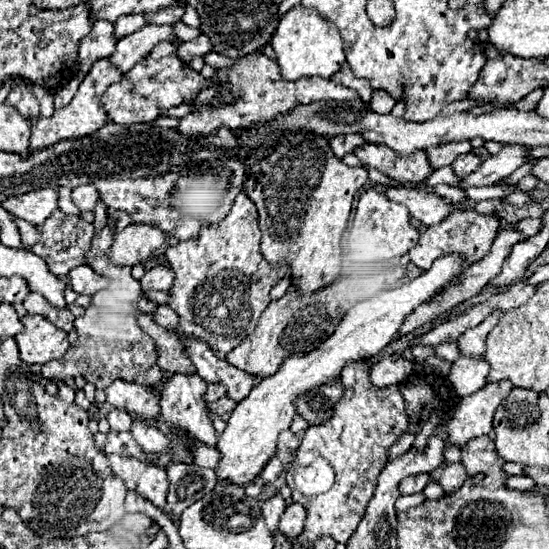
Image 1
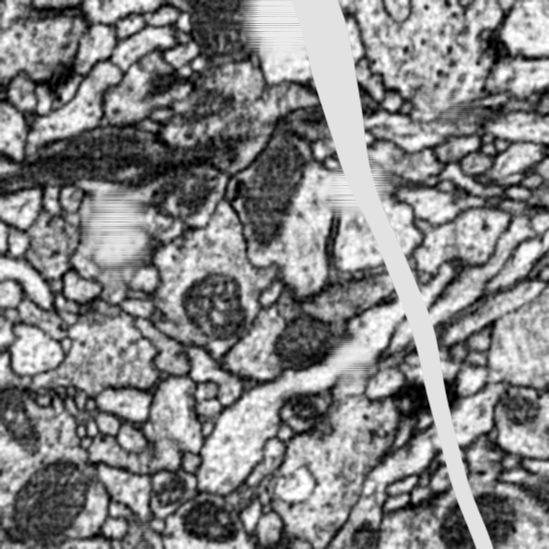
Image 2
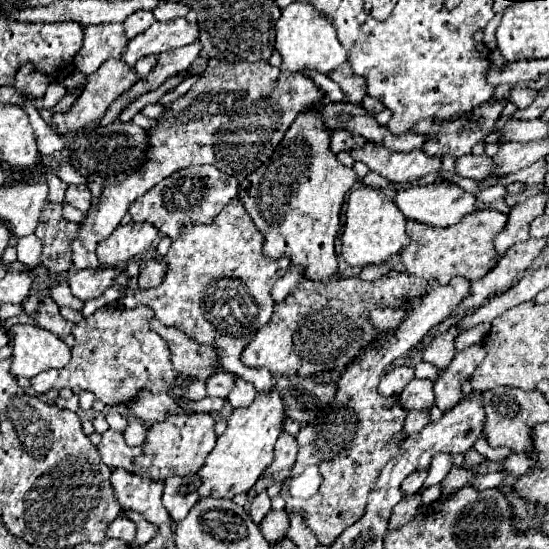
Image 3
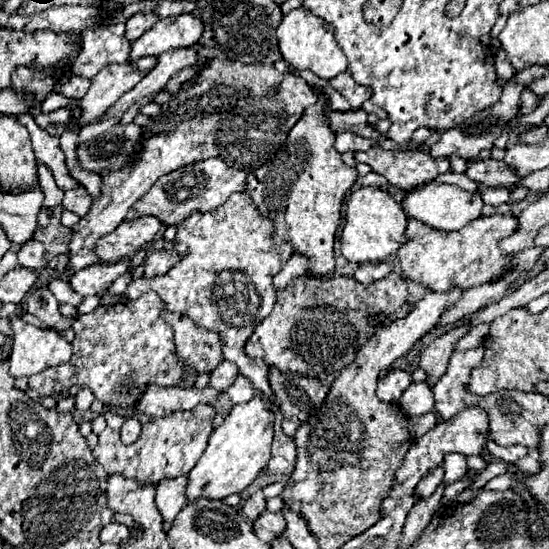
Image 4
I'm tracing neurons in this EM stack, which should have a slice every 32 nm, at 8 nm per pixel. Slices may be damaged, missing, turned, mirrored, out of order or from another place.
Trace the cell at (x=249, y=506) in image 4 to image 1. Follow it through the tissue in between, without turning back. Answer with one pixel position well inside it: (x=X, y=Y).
(x=273, y=510)

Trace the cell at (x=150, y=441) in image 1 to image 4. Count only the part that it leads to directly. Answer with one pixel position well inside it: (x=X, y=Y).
(x=130, y=432)

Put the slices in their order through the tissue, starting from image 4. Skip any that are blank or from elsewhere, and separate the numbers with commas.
4, 3, 2, 1

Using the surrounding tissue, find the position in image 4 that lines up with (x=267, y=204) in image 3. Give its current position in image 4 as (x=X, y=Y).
(x=272, y=196)

